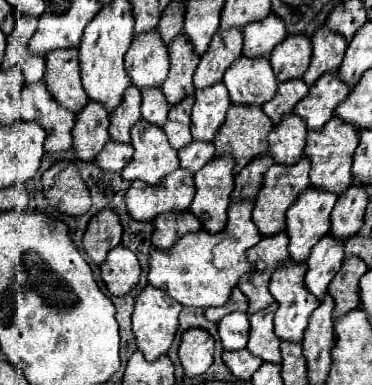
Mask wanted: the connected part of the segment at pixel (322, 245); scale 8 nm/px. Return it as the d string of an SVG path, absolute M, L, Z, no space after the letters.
M327 233L323 239L319 239L317 245L313 245L311 255L307 259L309 271L305 275L305 285L317 299L325 297L327 285L341 269L343 257L343 241L335 241L331 233Z

